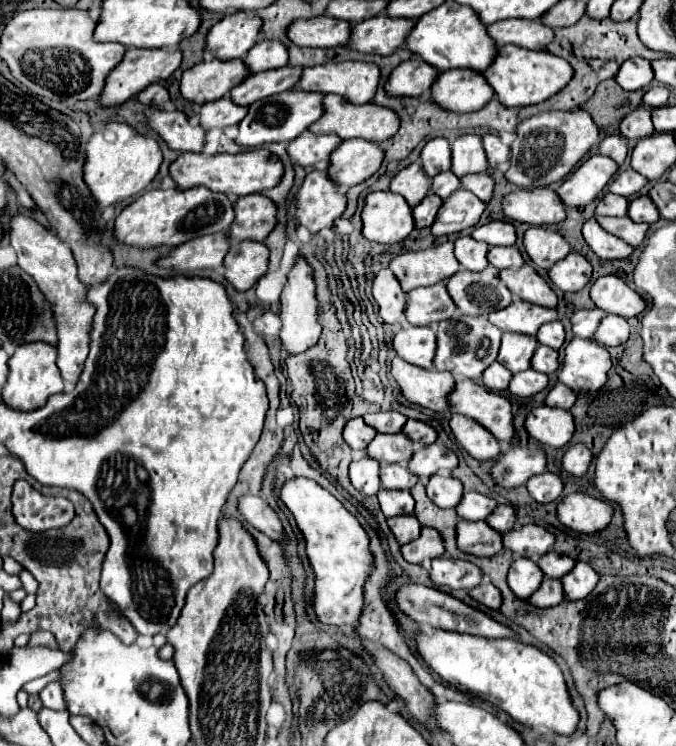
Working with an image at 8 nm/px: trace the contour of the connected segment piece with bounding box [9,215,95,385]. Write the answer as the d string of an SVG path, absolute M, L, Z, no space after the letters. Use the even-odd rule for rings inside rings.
M13 215L9 219L9 241L17 253L17 265L37 281L39 289L53 303L55 323L59 329L57 331L59 333L57 367L61 371L61 377L67 383L75 385L79 381L83 363L89 353L87 343L89 343L89 329L95 315L95 307L85 301L87 287L77 277L77 265L75 265L73 253L67 247L67 243L59 241L53 229L43 227L31 215Z

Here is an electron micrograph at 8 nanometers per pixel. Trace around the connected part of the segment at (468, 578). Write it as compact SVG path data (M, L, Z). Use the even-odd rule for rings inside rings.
M441 557L431 561L431 581L451 589L473 589L481 583L481 571L469 561Z

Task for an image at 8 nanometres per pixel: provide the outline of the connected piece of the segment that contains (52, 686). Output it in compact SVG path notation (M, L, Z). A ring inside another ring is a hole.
M57 681L49 683L41 693L39 693L41 701L45 707L49 709L65 709L65 699L63 699L63 691L61 691L61 685Z

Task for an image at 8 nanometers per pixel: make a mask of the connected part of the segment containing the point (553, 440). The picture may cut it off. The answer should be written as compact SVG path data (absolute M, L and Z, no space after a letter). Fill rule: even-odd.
M537 407L525 419L527 433L547 447L565 447L573 437L573 415L565 409Z

